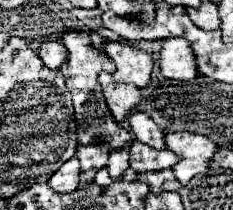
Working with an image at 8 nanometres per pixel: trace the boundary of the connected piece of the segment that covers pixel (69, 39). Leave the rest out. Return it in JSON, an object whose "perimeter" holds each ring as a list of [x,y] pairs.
{"perimeter":[[[67,28],[61,34],[63,44],[67,48],[67,60],[63,62],[63,66],[59,68],[65,76],[67,76],[67,88],[71,90],[73,96],[73,104],[75,104],[75,120],[77,120],[77,138],[79,144],[85,142],[109,142],[109,148],[121,148],[121,144],[129,144],[131,142],[131,134],[121,128],[113,116],[109,116],[109,108],[105,104],[105,98],[101,96],[101,86],[97,84],[97,76],[101,70],[113,72],[113,62],[109,60],[109,56],[105,56],[105,52],[99,52],[97,48],[93,48],[91,40],[87,34],[83,34],[81,30],[77,32],[75,28]]]}

